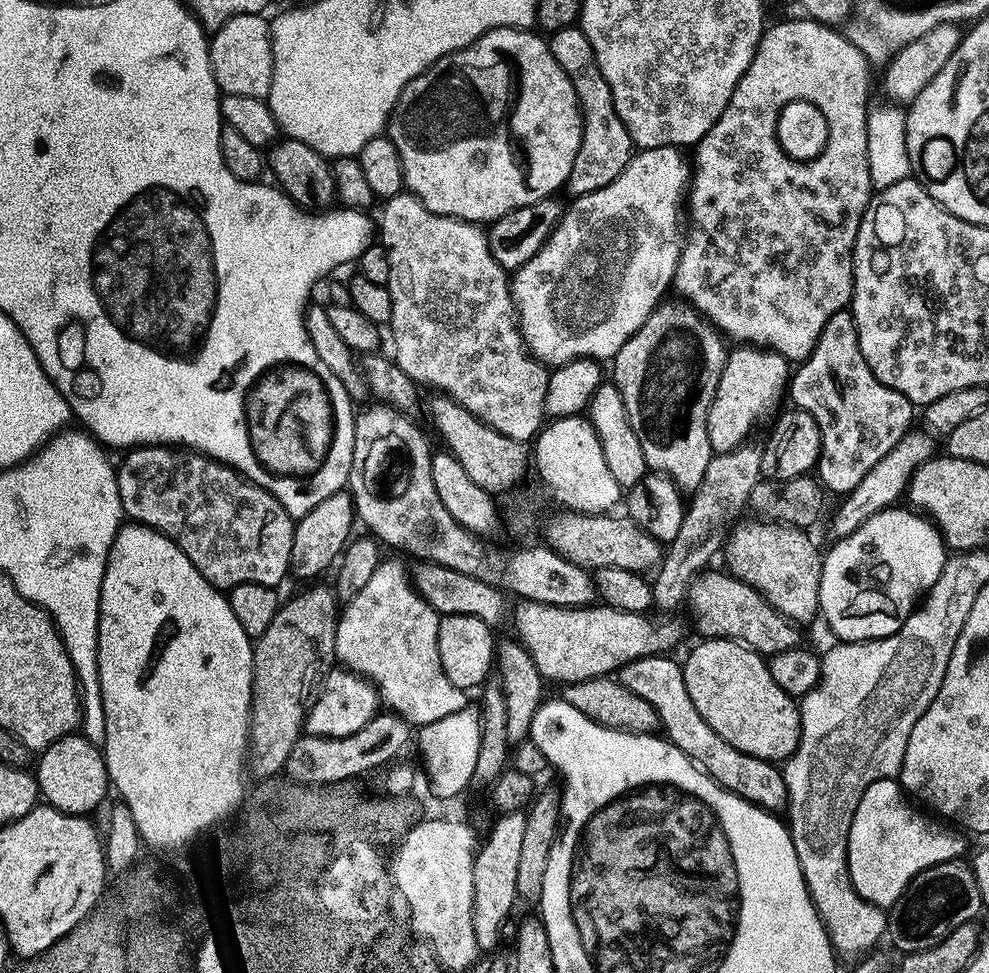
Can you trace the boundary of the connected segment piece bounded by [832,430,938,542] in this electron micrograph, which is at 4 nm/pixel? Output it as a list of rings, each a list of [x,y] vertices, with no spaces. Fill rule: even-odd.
[[[921,431],[907,432],[902,438],[902,442],[898,442],[898,446],[894,446],[894,450],[890,450],[890,454],[886,454],[886,458],[882,458],[882,462],[878,462],[878,466],[874,466],[874,470],[870,470],[870,474],[866,474],[864,481],[843,499],[841,504],[844,505],[841,506],[840,513],[832,522],[833,541],[839,542],[850,538],[862,525],[870,522],[870,518],[901,503],[908,487],[912,484],[916,471],[922,466],[926,466],[931,460],[935,460],[938,455],[937,437],[927,431]]]

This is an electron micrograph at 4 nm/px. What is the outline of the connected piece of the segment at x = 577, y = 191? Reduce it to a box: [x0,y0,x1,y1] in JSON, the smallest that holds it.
[550,26,634,198]

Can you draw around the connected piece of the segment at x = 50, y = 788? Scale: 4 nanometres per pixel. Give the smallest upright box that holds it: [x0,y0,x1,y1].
[36,734,111,816]

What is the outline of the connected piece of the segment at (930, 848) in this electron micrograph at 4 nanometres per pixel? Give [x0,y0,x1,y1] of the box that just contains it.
[848,780,969,909]

